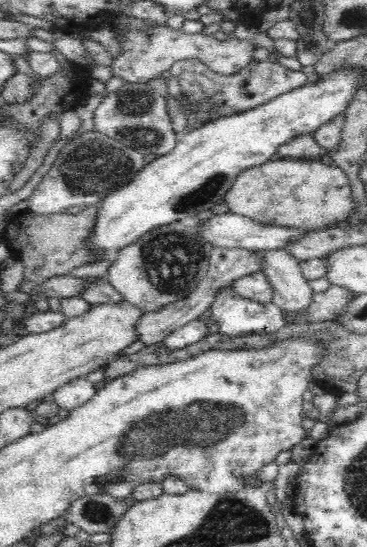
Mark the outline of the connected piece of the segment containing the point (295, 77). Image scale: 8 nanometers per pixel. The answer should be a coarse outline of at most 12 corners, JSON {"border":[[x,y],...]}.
{"border":[[200,59],[171,75],[194,106],[183,131],[264,105],[308,78],[280,63],[222,75]]}

